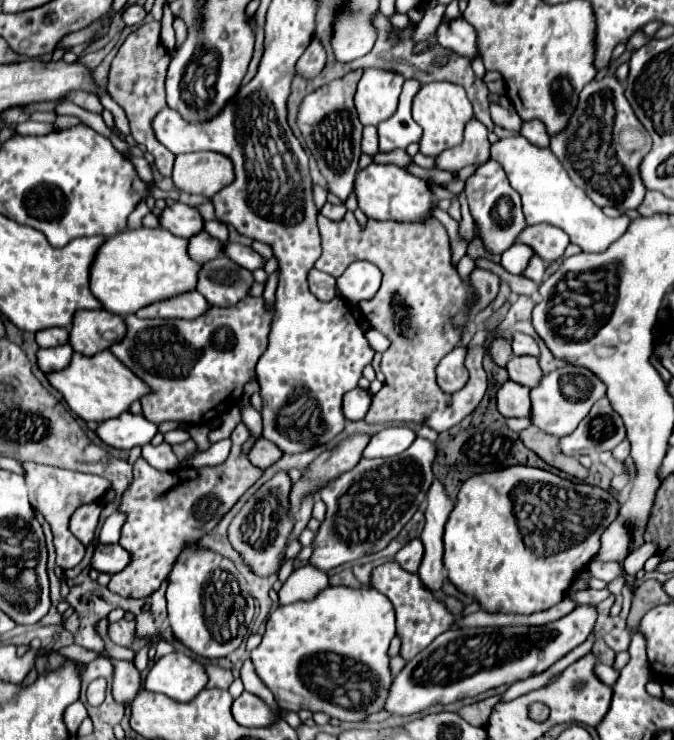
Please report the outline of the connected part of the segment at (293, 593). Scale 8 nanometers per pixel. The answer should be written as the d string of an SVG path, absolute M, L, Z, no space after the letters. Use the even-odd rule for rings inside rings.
M306 564L290 574L290 578L280 588L280 604L292 604L292 602L308 602L314 600L318 592L328 588L328 576L326 572Z

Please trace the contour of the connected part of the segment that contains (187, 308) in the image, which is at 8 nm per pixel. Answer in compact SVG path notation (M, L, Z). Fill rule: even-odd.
M188 292L172 300L156 302L136 312L138 318L164 318L164 320L196 320L210 308L208 300L200 292Z

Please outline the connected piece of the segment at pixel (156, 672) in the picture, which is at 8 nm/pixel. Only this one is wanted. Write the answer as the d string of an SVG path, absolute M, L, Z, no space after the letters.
M182 652L162 656L148 672L144 688L160 692L176 702L190 702L208 682L202 664Z

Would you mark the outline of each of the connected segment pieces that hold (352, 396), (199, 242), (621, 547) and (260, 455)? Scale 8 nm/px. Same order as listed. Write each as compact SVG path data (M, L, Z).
M360 386L354 388L354 390L350 390L344 396L344 404L342 404L346 420L350 420L350 422L364 420L366 414L368 414L370 404L372 404L372 392L370 390L364 390Z
M200 232L198 236L190 238L188 254L190 254L192 260L206 264L208 260L214 260L216 256L224 254L224 244L216 238L212 238L208 232Z
M620 518L616 524L610 524L602 534L602 546L594 560L616 560L618 564L624 562L624 552L628 544L628 532L624 528L624 520Z
M258 440L254 444L254 448L250 450L250 462L260 466L260 468L268 468L272 464L276 464L280 458L284 456L284 452L280 452L280 448L276 448L276 444L272 444L270 440Z

